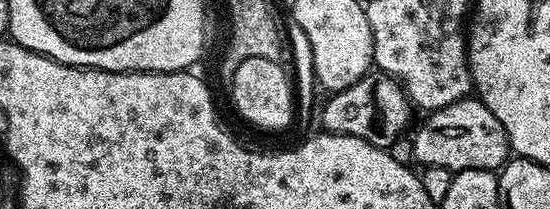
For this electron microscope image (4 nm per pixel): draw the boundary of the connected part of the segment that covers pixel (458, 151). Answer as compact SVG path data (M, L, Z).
M477 97L458 99L453 105L432 111L411 139L415 163L424 168L444 167L452 173L465 169L498 172L512 154L511 142L497 117Z

